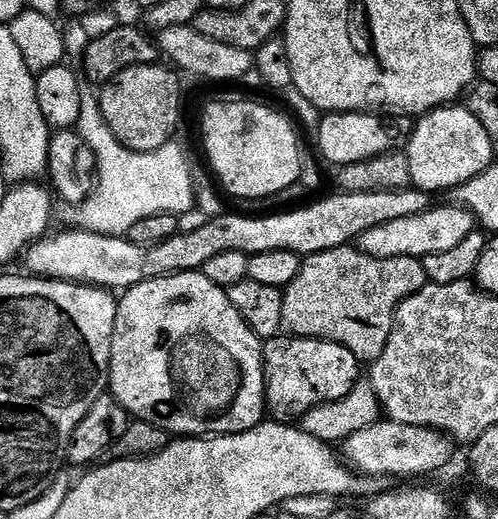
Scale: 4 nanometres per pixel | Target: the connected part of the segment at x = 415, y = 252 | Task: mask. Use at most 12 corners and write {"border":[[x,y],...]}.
{"border":[[430,207],[375,226],[360,251],[382,260],[443,254],[475,231],[472,212]]}

